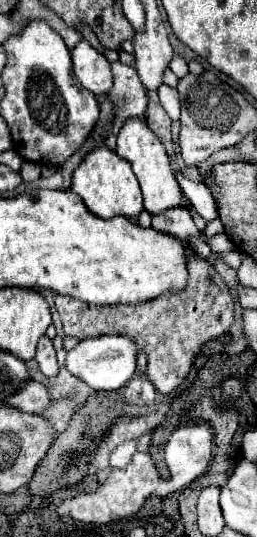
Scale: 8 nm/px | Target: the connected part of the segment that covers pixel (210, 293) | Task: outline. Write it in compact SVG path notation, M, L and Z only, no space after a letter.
M189 243L185 245L189 281L179 291L165 291L155 299L137 305L89 305L65 295L55 295L55 309L61 315L65 335L89 339L99 335L129 335L147 353L147 377L159 393L171 393L189 375L201 345L223 335L235 321L235 301L231 289L215 267L203 259Z

